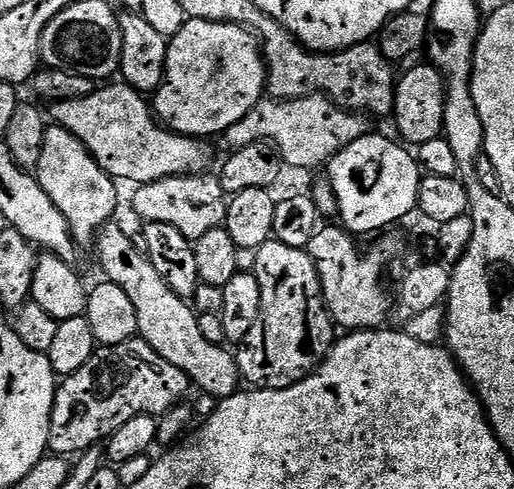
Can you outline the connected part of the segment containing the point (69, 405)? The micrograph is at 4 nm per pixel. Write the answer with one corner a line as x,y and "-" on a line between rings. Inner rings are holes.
136,336
121,344
99,346
95,354
77,372
66,375
58,383
51,417
51,435
49,450
52,455
78,456
84,450
98,447
100,443
111,437
121,424
133,420
133,416
153,414
162,416
168,410
175,409
184,401
187,393
193,390
193,383
177,364
169,364
165,356
157,356
148,342

